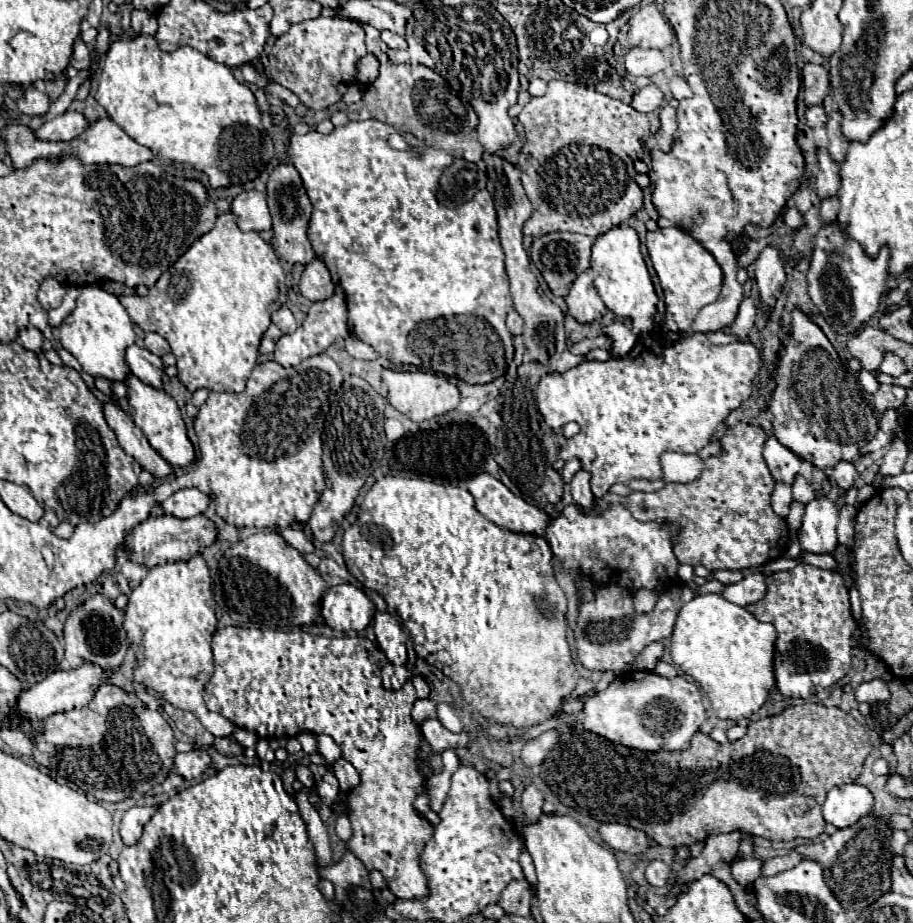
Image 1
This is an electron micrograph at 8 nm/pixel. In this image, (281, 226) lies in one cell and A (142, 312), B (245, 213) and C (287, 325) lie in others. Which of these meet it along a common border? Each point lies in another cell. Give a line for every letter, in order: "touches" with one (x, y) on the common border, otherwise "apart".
A: touches (275, 251)
B: touches (269, 210)
C: apart

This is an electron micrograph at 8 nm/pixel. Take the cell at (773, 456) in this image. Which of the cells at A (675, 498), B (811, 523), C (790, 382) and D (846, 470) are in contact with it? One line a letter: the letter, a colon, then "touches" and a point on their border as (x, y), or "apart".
A: touches (766, 461)
B: apart
C: touches (786, 446)
D: apart

